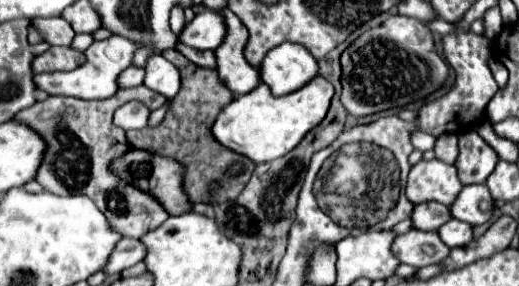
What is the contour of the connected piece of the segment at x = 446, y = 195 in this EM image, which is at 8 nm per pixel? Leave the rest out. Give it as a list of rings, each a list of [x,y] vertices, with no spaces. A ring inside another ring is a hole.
[[[421,159],[411,167],[405,195],[411,203],[439,201],[451,205],[461,189],[463,185],[459,183],[457,169],[453,165],[447,165],[439,159]]]

